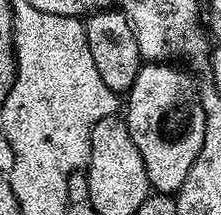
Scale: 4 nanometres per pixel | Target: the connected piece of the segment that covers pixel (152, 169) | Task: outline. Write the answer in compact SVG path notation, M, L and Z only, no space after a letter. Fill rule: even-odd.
M171 62L144 63L133 86L125 94L125 119L129 138L133 138L133 146L137 146L141 162L145 162L145 174L152 189L159 194L178 194L185 178L189 178L189 170L193 162L197 162L197 154L201 154L203 145L203 112L199 109L198 103L192 102L192 77L186 71L183 73L181 69L174 68L173 65Z

